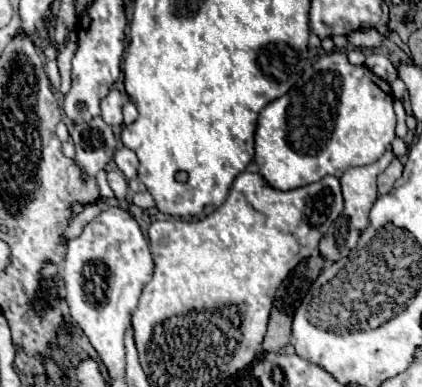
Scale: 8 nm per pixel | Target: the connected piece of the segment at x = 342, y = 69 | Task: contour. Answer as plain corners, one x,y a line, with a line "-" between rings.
335,49
315,61
313,75
301,79
289,93
271,101
261,113
255,129
255,161
259,173
275,189
295,189
319,181
325,175
341,177
347,167
369,165
377,161
395,139
393,93
387,81
377,77
365,65
347,61
345,51

